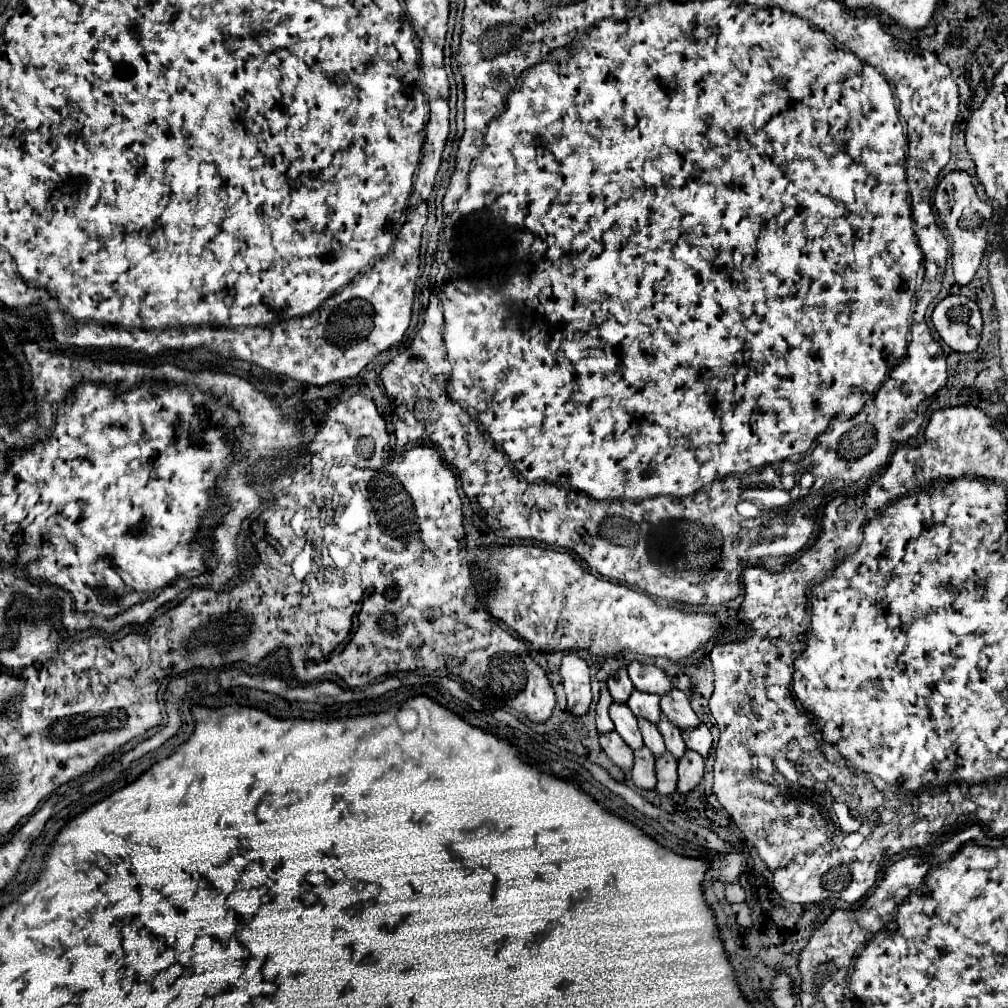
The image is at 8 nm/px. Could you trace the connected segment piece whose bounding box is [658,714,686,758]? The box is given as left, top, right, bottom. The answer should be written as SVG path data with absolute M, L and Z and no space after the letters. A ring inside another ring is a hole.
M662 714L660 722L658 722L658 730L660 730L662 736L664 736L666 750L670 750L676 758L682 758L682 754L684 754L684 750L686 750L686 744L684 744L684 740L682 740L680 728L676 728L676 724L672 724L666 714Z

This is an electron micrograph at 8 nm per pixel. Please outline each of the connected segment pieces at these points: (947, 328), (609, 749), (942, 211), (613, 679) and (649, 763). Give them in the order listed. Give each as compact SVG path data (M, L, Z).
M958 294L946 296L932 312L932 322L940 338L954 350L970 354L980 344L982 314L974 300Z
M612 730L608 734L600 734L600 744L602 744L604 752L610 756L610 760L618 768L622 768L622 770L630 770L632 768L632 750L620 738L620 734L616 730Z
M952 170L940 180L940 184L936 188L936 194L934 194L934 204L936 204L940 220L944 222L948 234L954 240L952 264L954 264L956 282L958 284L970 284L972 278L976 276L976 272L980 268L980 262L982 262L982 256L986 252L988 224L990 224L994 208L992 208L990 202L984 202L984 200L978 198L970 176L962 170Z
M626 666L620 668L620 670L616 670L614 674L610 674L610 678L608 678L608 688L610 688L610 694L612 694L612 698L614 698L616 702L626 702L626 700L628 700L634 684L632 684L632 680L628 678Z
M642 746L640 750L634 752L634 768L632 768L632 780L638 788L652 790L656 786L656 774L654 774L654 762L656 758L652 752Z

